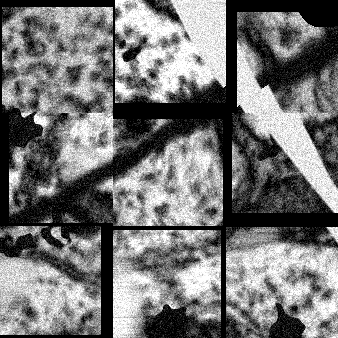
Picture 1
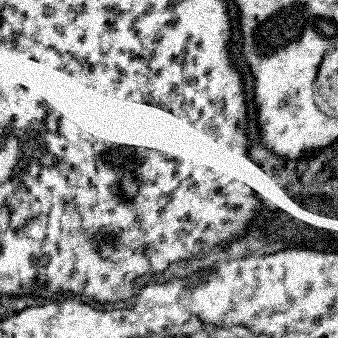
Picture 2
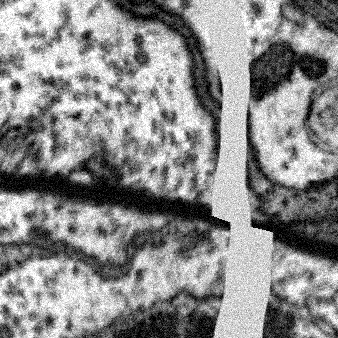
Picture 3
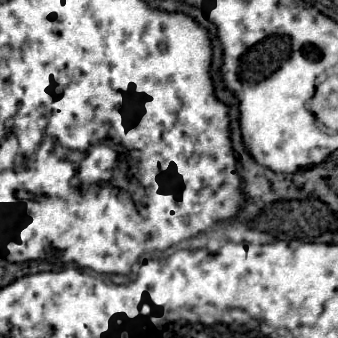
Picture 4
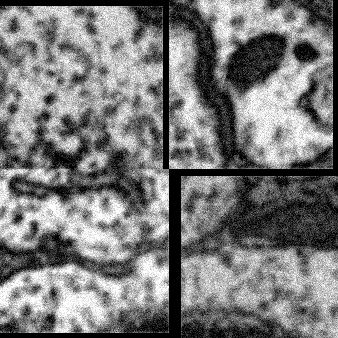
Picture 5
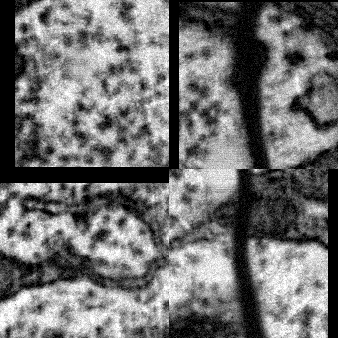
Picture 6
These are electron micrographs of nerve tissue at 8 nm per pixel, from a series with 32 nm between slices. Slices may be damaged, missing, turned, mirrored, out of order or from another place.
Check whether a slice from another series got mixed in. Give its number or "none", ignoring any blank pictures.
none

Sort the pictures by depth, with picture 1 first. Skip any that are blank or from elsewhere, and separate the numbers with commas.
1, 2, 3, 4, 5, 6

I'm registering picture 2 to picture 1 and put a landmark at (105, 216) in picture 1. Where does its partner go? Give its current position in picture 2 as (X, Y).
(116, 248)

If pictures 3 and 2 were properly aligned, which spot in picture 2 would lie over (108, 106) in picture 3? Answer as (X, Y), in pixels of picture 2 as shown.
(126, 74)

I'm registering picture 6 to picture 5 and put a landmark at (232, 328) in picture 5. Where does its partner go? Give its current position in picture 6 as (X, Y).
(235, 320)

